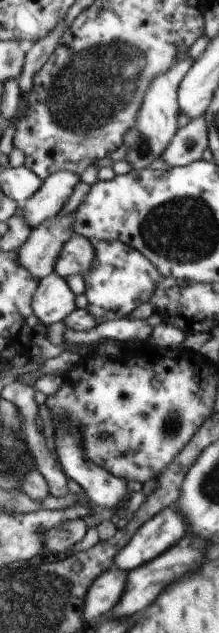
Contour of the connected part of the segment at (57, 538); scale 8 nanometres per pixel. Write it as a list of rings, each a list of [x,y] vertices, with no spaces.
[[[84,519],[62,523],[60,527],[54,527],[46,533],[46,551],[51,553],[66,553],[82,543],[90,533]]]

